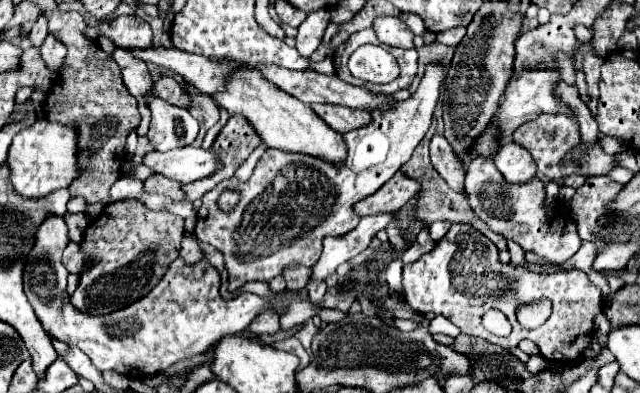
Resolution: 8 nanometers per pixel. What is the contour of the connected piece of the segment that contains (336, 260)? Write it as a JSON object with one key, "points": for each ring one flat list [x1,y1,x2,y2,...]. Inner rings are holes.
{"points":[[392,213,362,217,358,227,352,229,350,233,346,233,342,237,326,237,324,251,322,251,318,263,312,267,310,279,324,281,328,275,332,275,336,271,338,265,342,265,342,263,350,261,350,257,362,253,370,245,372,237,380,229,384,229,390,219,392,219]]}

